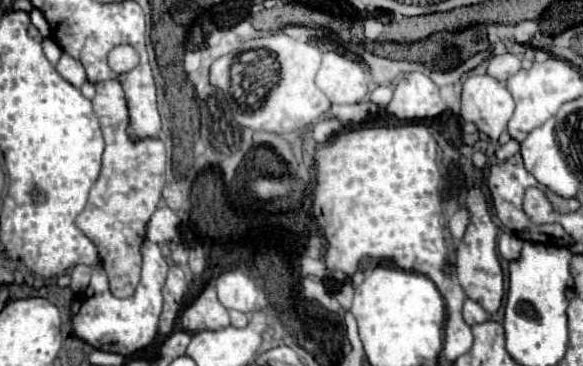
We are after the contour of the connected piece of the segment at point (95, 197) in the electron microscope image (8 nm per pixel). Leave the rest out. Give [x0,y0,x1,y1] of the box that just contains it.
[76,79,166,297]

